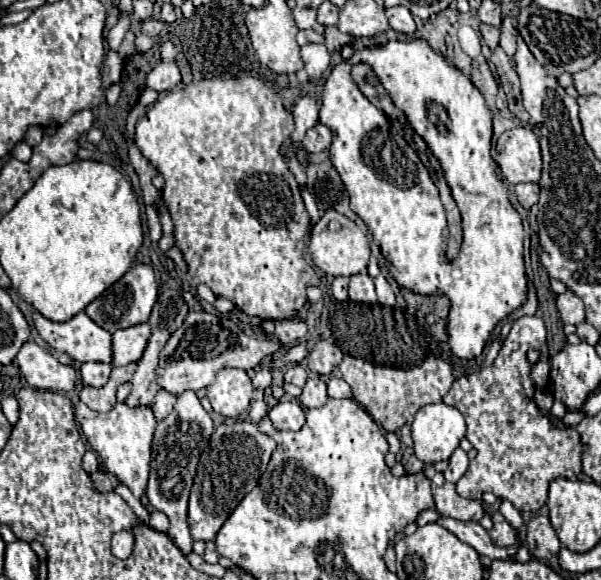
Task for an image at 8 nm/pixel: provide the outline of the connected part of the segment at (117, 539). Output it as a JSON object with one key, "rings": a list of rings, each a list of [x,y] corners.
{"rings":[[[118,532],[112,538],[112,554],[118,558],[126,558],[132,552],[132,544],[134,544],[134,536],[132,532]]]}

